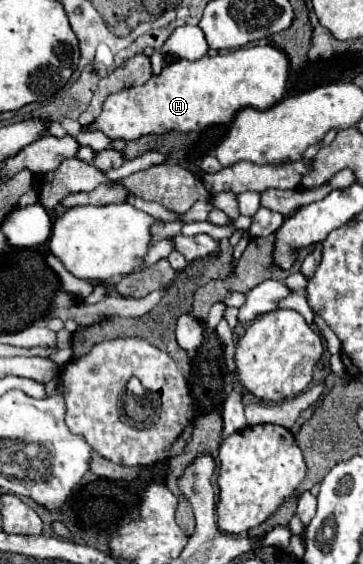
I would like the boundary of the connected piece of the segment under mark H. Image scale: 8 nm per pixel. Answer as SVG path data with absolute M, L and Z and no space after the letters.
M245 46L229 52L221 52L217 56L203 56L201 60L175 60L169 62L161 74L153 74L149 82L141 86L123 88L111 96L107 96L103 104L103 112L87 126L85 132L103 132L109 140L139 140L147 134L165 134L165 132L201 132L213 124L229 124L235 114L247 106L265 110L277 104L285 94L285 84L289 78L289 60L287 56L273 46Z

